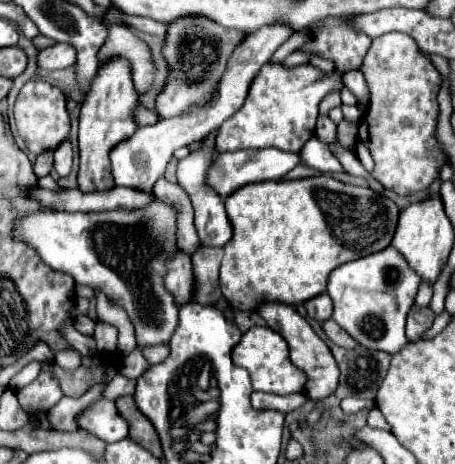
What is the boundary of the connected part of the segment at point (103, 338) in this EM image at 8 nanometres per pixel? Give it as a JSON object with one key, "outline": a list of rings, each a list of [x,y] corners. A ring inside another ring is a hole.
{"outline":[[[101,321],[97,322],[94,339],[98,352],[115,353],[117,351],[118,330],[113,325]]]}

